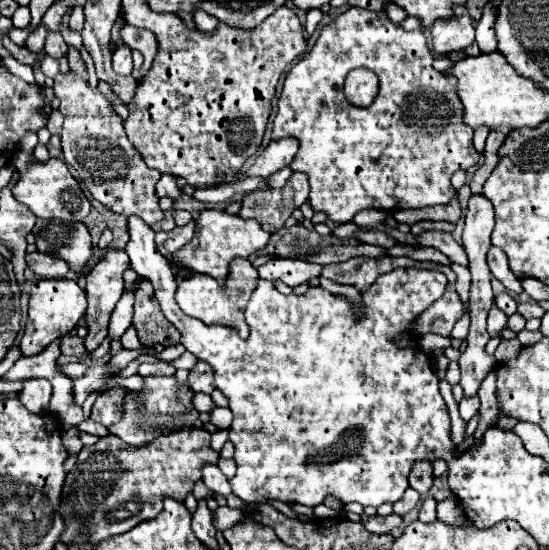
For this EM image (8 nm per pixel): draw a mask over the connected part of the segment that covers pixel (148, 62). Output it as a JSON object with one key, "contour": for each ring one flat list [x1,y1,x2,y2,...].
{"contour":[[128,24,128,26,122,28,120,38,122,38,132,50,140,50,140,52,142,52,144,64,142,64,142,68,138,68,138,70,132,72,132,76,134,76,136,80,142,80,142,78,148,74,148,70,150,70,150,66,152,66,152,60,154,60,154,56,156,56,156,50,158,50,158,44,156,44,154,34,152,34,150,30,134,28,134,26]]}

